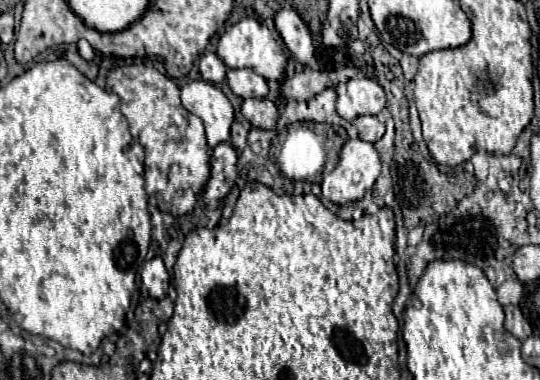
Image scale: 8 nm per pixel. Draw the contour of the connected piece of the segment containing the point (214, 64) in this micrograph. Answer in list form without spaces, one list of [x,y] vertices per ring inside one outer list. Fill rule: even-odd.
[[[208,51],[202,59],[200,59],[200,75],[204,81],[210,81],[210,83],[220,83],[224,77],[226,77],[226,65],[222,63],[222,59]]]

